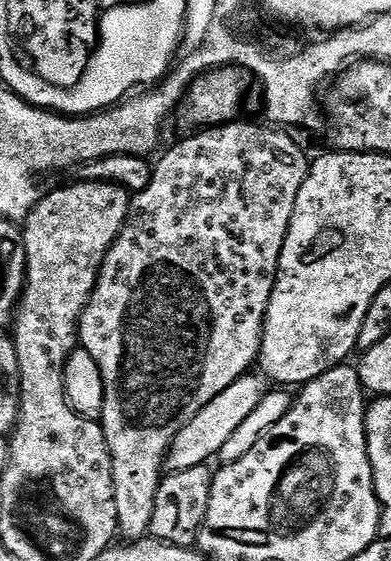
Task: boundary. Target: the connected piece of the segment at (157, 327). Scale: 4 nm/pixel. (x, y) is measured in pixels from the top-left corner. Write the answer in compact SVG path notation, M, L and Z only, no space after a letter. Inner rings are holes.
M236 120L224 126L215 126L193 132L190 138L177 142L153 166L151 184L145 191L136 195L131 202L129 221L121 229L121 234L113 241L113 246L105 254L101 272L97 275L97 286L89 295L89 303L81 313L79 323L79 346L91 356L101 374L105 403L99 419L105 444L113 458L113 487L115 488L115 512L117 513L117 532L122 539L140 540L149 534L151 512L155 512L155 496L163 477L165 455L169 453L175 436L215 396L219 396L231 384L246 377L254 369L261 352L261 330L265 326L267 304L271 300L273 285L277 279L277 265L291 224L291 212L295 212L295 200L303 180L309 174L310 159L288 138L288 133L272 125L256 126L253 122Z

